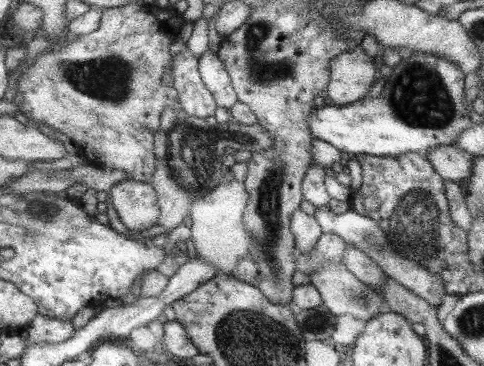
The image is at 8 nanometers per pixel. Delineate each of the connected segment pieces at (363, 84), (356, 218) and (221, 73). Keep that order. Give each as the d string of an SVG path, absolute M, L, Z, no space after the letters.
M358 45L329 62L329 85L324 91L332 104L345 106L363 99L375 83L375 66Z
M317 207L314 210L315 222L322 229L322 234L333 233L339 235L347 244L360 250L365 256L368 256L384 272L384 275L400 284L406 290L409 290L413 296L426 300L431 306L436 307L441 302L443 288L438 276L425 270L422 266L401 258L390 245L383 232L377 224L367 216L357 214L353 209L348 208L341 214L334 214L328 208Z
M205 50L197 57L198 71L202 83L207 86L207 91L213 95L214 101L218 102L221 108L231 108L238 100L225 72L224 64L211 50Z

